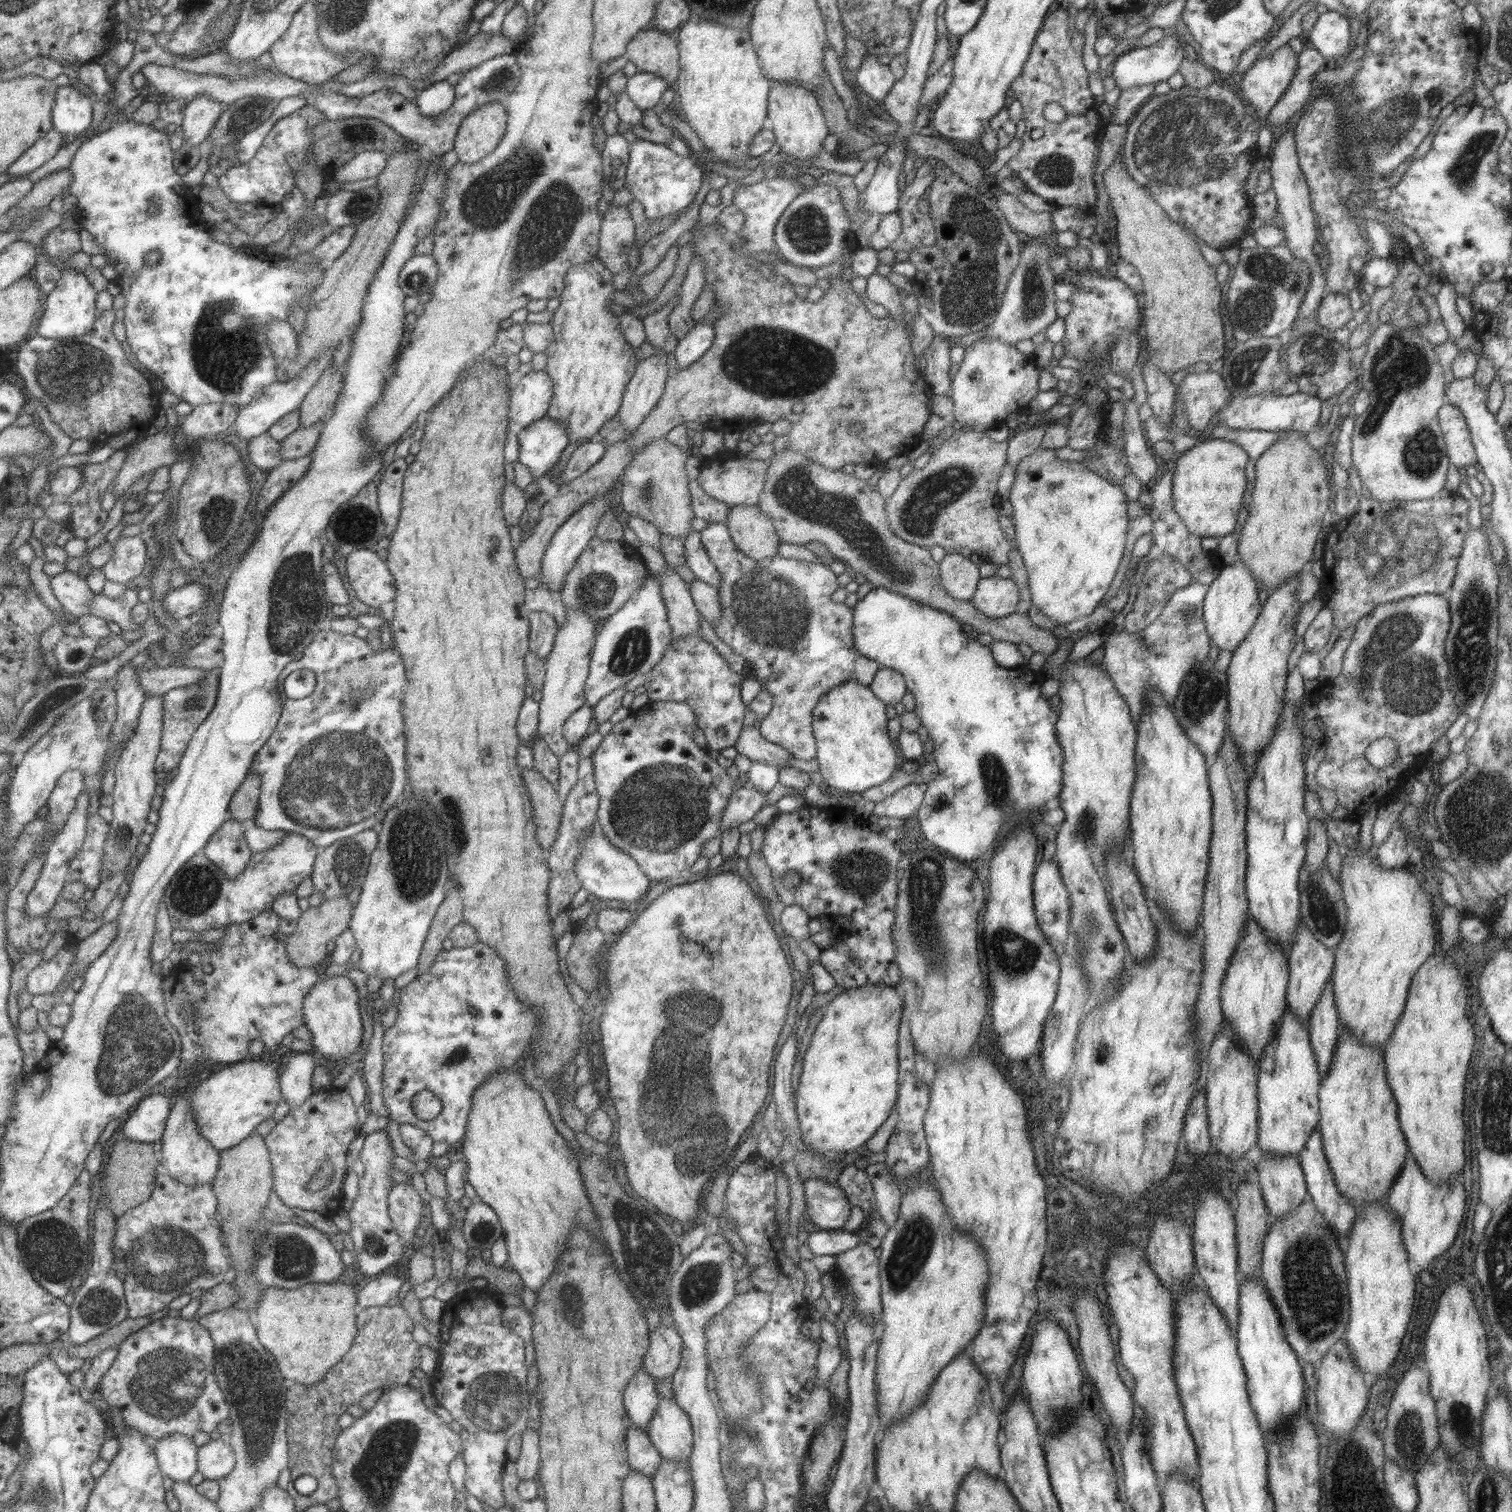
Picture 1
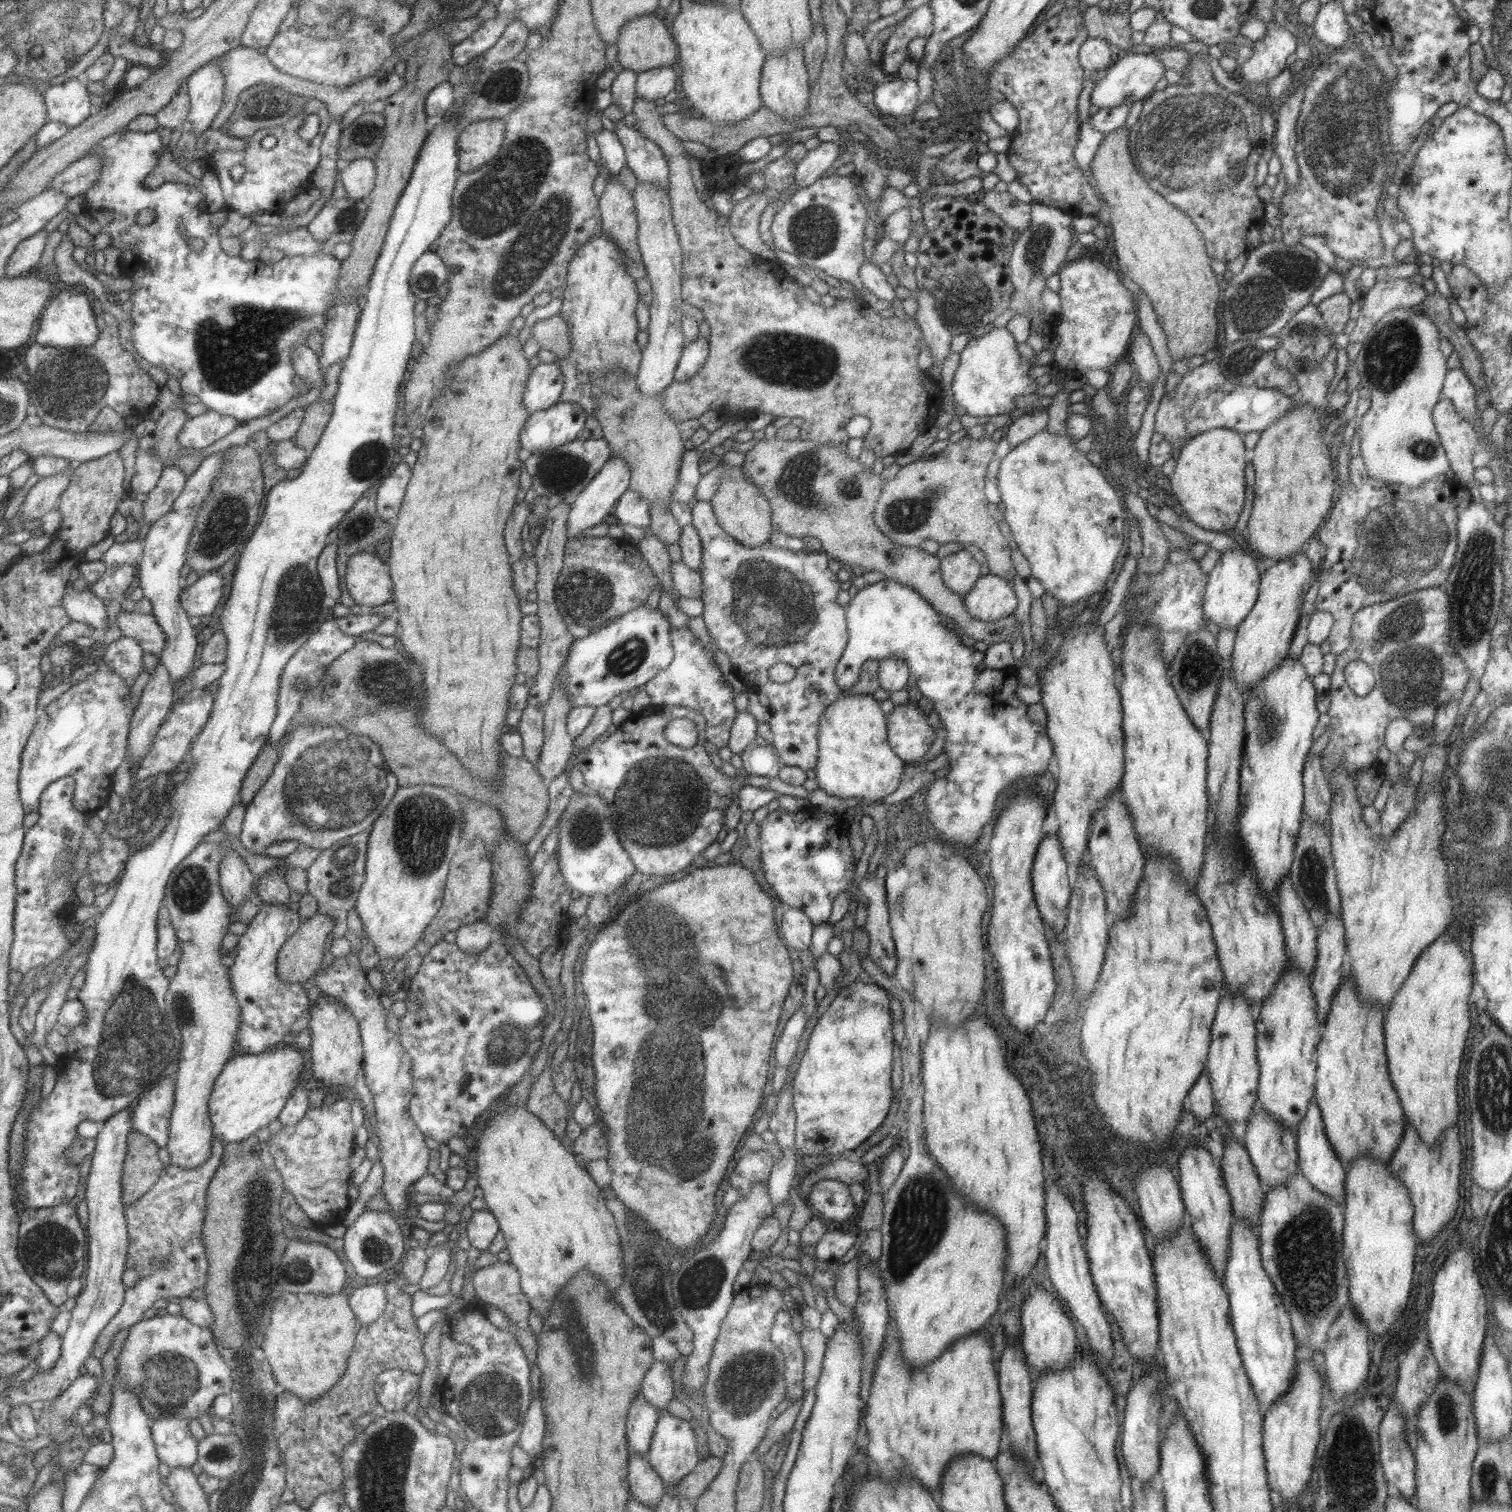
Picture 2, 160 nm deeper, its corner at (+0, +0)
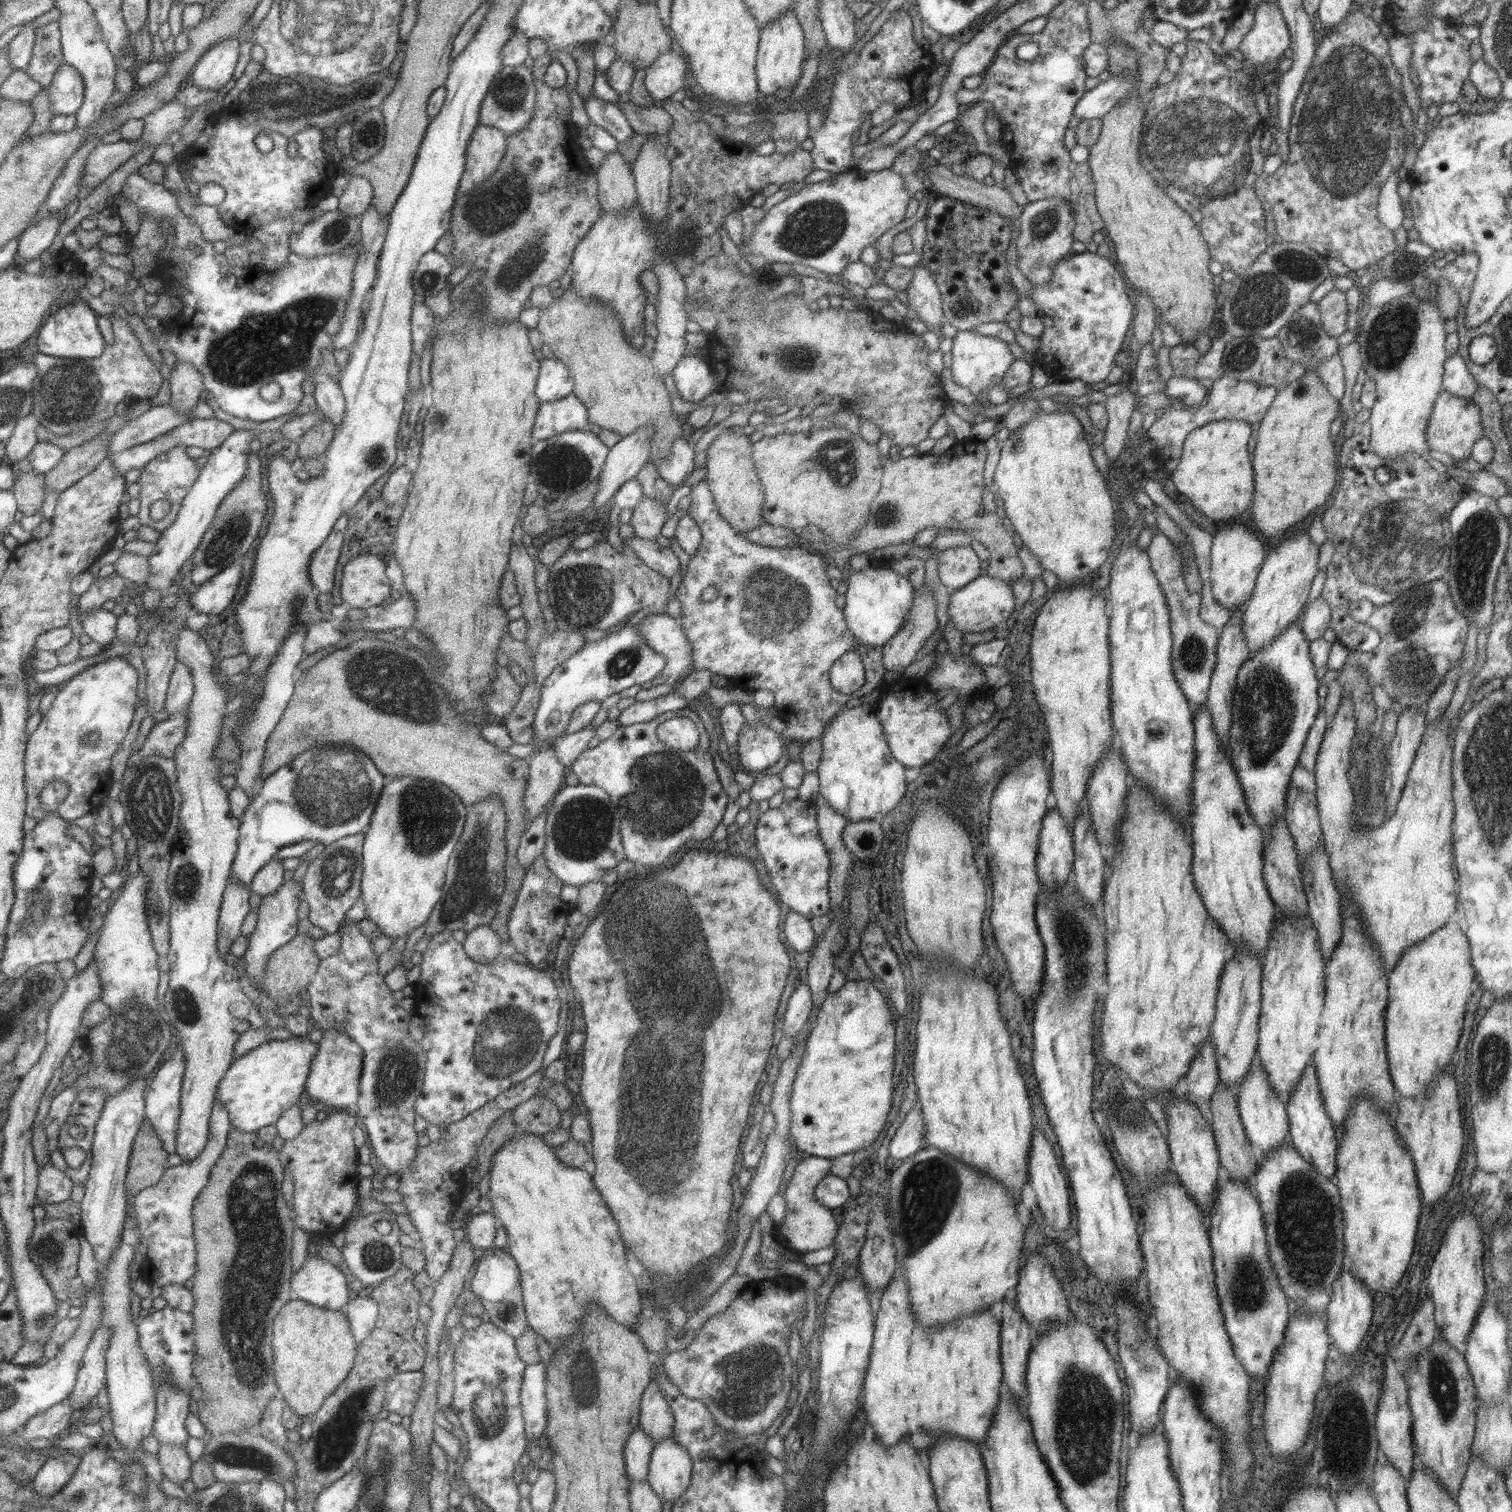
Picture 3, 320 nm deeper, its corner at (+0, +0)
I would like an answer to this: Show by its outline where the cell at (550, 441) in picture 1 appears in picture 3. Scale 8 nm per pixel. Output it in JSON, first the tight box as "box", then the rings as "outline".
{"box":[531,392,587,441],"outline":[[[571,392],[559,400],[540,403],[531,436],[534,441],[547,440],[565,430],[586,430],[587,426],[586,408]]]}

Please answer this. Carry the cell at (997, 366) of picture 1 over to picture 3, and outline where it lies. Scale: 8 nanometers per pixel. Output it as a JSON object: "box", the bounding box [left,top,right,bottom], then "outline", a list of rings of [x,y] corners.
{"box":[950,329,1014,407],"outline":[[[974,329],[957,331],[952,338],[950,353],[952,356],[950,370],[953,381],[967,388],[975,396],[975,403],[985,407],[990,405],[984,400],[984,388],[996,385],[1014,359],[1007,349],[1007,343],[998,337],[983,336]]]}

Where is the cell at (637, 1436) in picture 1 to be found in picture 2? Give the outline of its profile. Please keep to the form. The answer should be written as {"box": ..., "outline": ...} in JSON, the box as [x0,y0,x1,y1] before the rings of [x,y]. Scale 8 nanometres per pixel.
{"box":[628,1455,665,1507],"outline":[[[628,1455],[628,1494],[643,1506],[654,1507],[659,1502],[665,1487],[644,1456]]]}

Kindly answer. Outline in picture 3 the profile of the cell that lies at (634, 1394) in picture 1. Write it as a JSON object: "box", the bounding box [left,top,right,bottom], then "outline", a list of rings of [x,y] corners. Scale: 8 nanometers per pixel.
{"box":[623,1426,655,1480],"outline":[[[638,1426],[626,1438],[623,1456],[627,1478],[633,1480],[646,1480],[650,1454],[655,1442],[647,1436]]]}

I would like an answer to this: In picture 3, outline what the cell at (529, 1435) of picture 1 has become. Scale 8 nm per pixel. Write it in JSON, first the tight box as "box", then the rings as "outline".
{"box":[520,1361,546,1440],"outline":[[[541,1361],[526,1364],[520,1386],[520,1406],[524,1418],[526,1439],[537,1440],[546,1430],[545,1377],[546,1364]]]}

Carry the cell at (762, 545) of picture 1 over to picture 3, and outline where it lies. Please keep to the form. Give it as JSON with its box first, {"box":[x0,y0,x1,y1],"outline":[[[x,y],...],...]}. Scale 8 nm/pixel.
{"box":[704,429,763,533],"outline":[[[723,429],[706,450],[706,473],[704,480],[708,484],[719,514],[737,533],[755,528],[761,524],[763,493],[757,478],[752,459],[751,442],[748,436]]]}

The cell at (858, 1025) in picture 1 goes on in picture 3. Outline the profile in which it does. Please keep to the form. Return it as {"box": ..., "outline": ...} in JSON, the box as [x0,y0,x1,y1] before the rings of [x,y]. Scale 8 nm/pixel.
{"box":[789,979,895,1159],"outline":[[[867,979],[845,981],[840,989],[828,993],[819,1006],[813,1027],[806,1036],[805,1052],[798,1064],[789,1097],[791,1125],[789,1137],[795,1150],[823,1159],[865,1150],[883,1128],[891,1106],[891,1076],[895,1019],[879,993],[880,986]]]}

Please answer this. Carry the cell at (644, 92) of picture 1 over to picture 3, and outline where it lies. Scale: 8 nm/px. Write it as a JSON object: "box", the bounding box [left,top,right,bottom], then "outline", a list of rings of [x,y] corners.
{"box":[644,50,688,100],"outline":[[[669,50],[659,53],[646,68],[644,85],[651,99],[658,100],[671,96],[681,87],[688,87],[685,80],[687,69],[685,56]]]}

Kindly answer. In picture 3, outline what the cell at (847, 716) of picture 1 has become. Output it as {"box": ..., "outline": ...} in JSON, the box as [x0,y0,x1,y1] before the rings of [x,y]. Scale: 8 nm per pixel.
{"box":[816,703,907,823],"outline":[[[851,703],[835,713],[820,738],[821,754],[816,769],[819,777],[818,793],[827,801],[829,808],[844,816],[848,823],[882,819],[889,811],[893,811],[907,790],[905,767],[891,756],[875,711],[873,705]]]}

